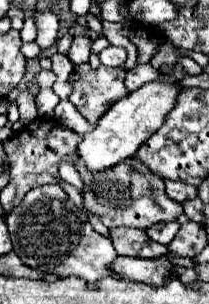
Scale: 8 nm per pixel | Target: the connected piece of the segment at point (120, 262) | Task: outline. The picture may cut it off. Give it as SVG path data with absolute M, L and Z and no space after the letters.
M117 257L111 265L115 273L131 281L143 281L149 285L161 285L167 279L175 277L175 265L167 257L157 259L133 259L133 257Z

